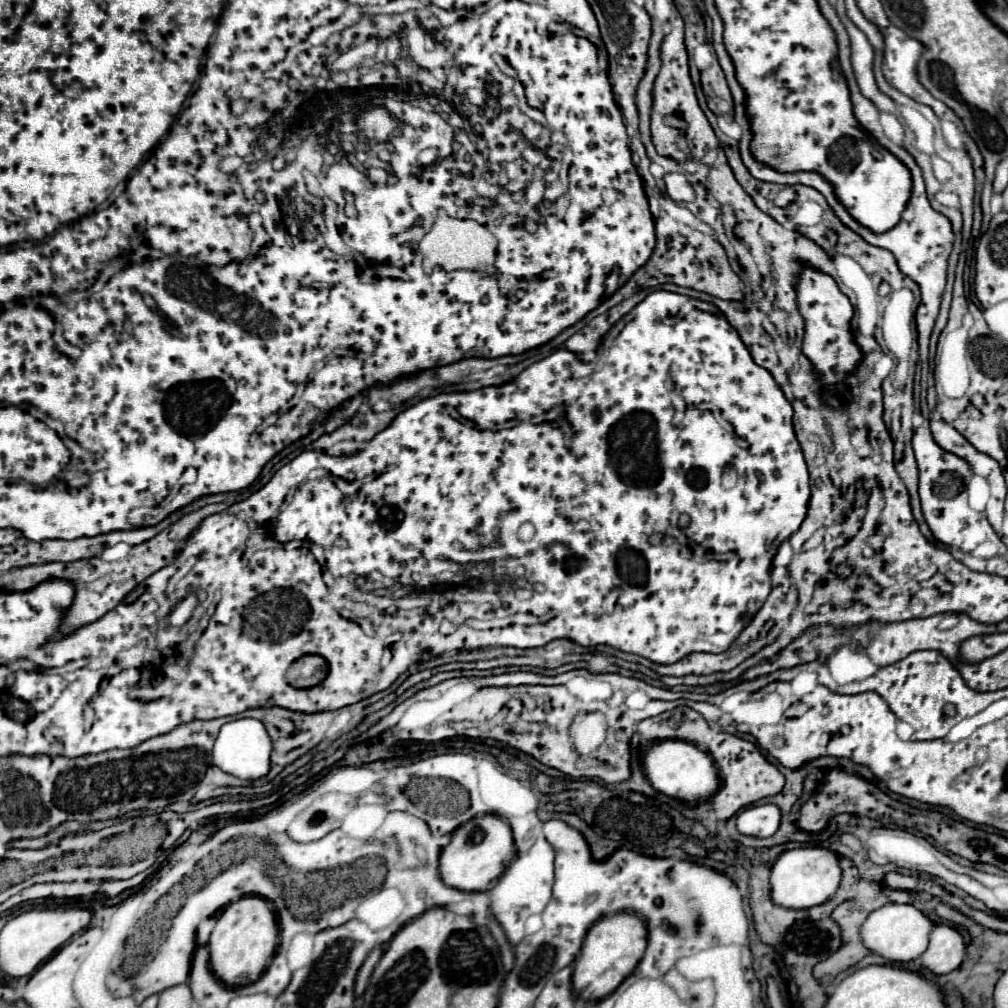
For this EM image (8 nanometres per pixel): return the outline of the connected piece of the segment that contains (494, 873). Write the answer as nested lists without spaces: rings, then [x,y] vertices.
[[[485,814],[475,816],[473,820],[461,824],[453,832],[451,842],[441,850],[439,872],[441,880],[451,888],[463,892],[483,892],[491,880],[503,874],[503,870],[509,866],[513,858],[515,858],[515,844],[509,824],[495,814]]]

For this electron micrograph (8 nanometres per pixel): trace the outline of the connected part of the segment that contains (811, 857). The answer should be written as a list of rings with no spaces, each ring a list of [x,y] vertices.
[[[795,848],[783,852],[771,868],[771,898],[777,906],[803,910],[827,902],[841,880],[839,856],[825,848]]]

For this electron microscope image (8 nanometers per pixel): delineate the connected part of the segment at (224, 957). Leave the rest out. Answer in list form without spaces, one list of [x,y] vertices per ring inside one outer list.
[[[245,896],[229,904],[223,914],[217,918],[215,930],[209,940],[209,960],[213,974],[229,988],[239,988],[259,980],[267,968],[267,960],[277,950],[279,926],[273,914],[273,908],[267,900],[259,896]]]

